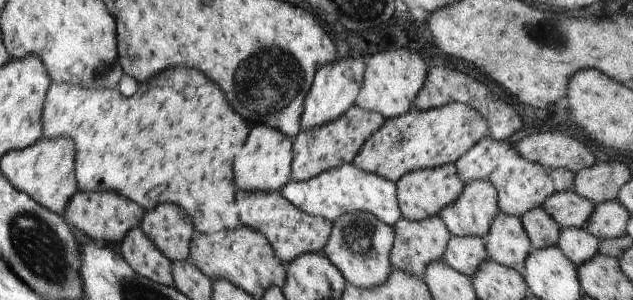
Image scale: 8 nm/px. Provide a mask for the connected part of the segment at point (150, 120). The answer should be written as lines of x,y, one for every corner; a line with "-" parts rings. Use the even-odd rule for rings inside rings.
171,68
153,76
147,84
141,84
135,96
123,98
117,88
77,88
71,84
53,84
44,103
43,138
71,138
77,140
76,180
81,192
109,190
119,192
141,205
145,211
157,204
177,204
187,212
193,222
193,237
199,234
217,234
237,228
240,224
235,204
233,184
233,158
245,144
249,126
235,114
221,90
211,84
203,74
185,68
-
187,88
193,88
193,96
185,96

